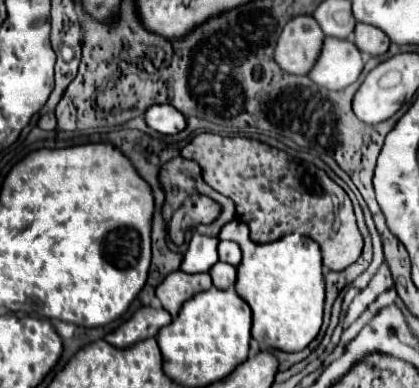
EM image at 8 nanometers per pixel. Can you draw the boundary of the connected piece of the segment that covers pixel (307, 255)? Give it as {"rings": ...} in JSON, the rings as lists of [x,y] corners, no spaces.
{"rings":[[[236,218],[222,228],[220,240],[232,240],[242,250],[236,292],[252,308],[252,338],[264,348],[282,352],[304,350],[322,326],[326,290],[318,244],[300,234],[284,236],[272,244],[256,244],[250,240],[248,226]]]}

